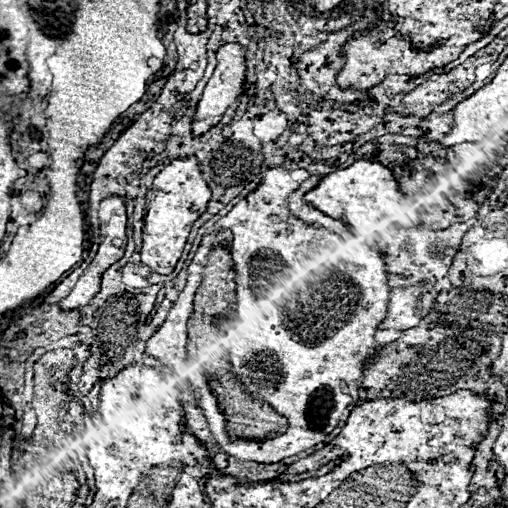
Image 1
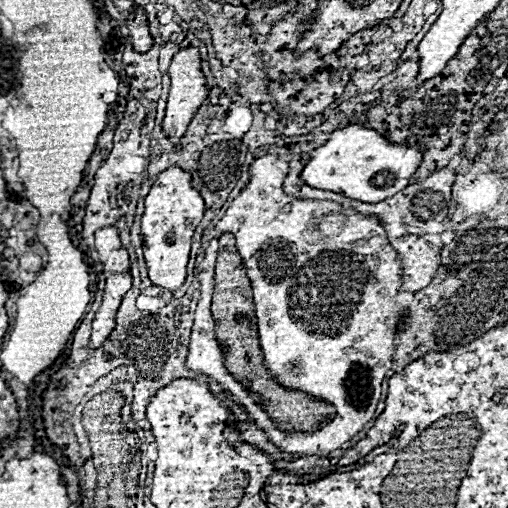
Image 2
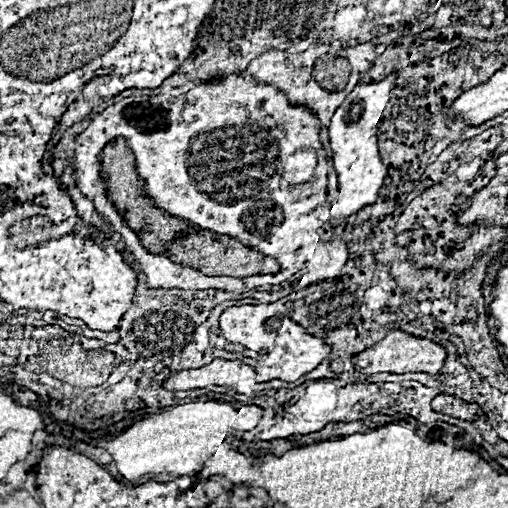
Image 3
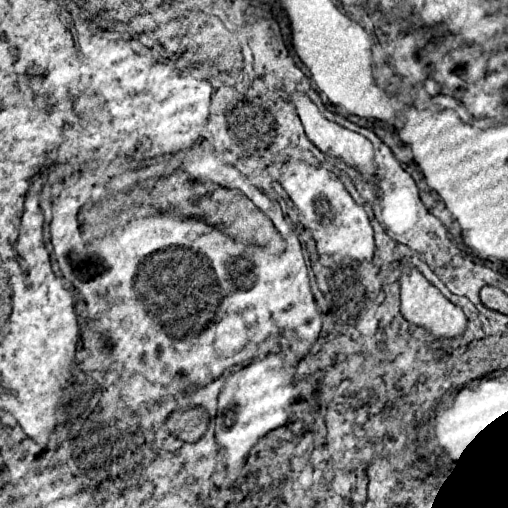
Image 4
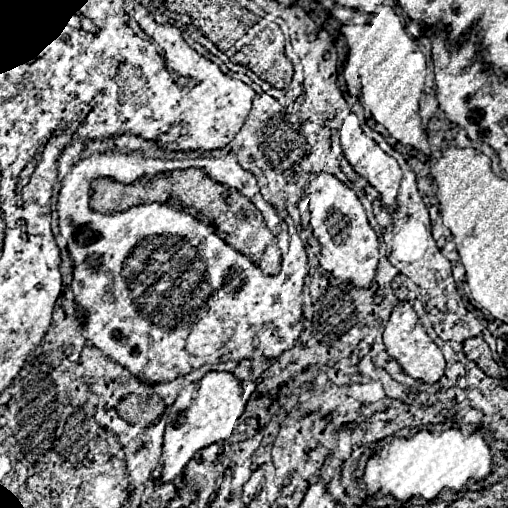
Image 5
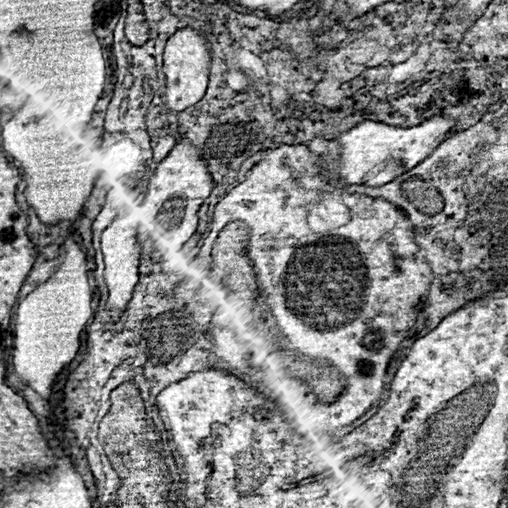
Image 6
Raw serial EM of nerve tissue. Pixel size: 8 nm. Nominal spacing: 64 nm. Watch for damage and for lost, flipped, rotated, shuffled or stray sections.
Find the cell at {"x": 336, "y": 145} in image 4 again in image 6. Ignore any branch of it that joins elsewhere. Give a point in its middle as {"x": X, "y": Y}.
{"x": 121, "y": 251}

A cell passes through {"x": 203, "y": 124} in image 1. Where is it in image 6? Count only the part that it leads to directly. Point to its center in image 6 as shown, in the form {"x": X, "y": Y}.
{"x": 187, "y": 60}

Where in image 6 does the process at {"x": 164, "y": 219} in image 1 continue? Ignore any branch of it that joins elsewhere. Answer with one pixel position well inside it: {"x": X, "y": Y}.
{"x": 182, "y": 183}

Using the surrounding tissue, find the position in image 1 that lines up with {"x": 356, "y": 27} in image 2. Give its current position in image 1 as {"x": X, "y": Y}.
{"x": 410, "y": 69}

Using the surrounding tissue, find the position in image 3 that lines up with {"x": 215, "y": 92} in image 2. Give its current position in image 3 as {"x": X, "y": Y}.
{"x": 401, "y": 326}

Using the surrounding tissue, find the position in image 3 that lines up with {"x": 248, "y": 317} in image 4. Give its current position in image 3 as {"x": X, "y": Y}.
{"x": 301, "y": 190}

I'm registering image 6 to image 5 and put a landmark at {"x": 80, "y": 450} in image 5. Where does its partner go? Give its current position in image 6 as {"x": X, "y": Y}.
{"x": 495, "y": 199}

